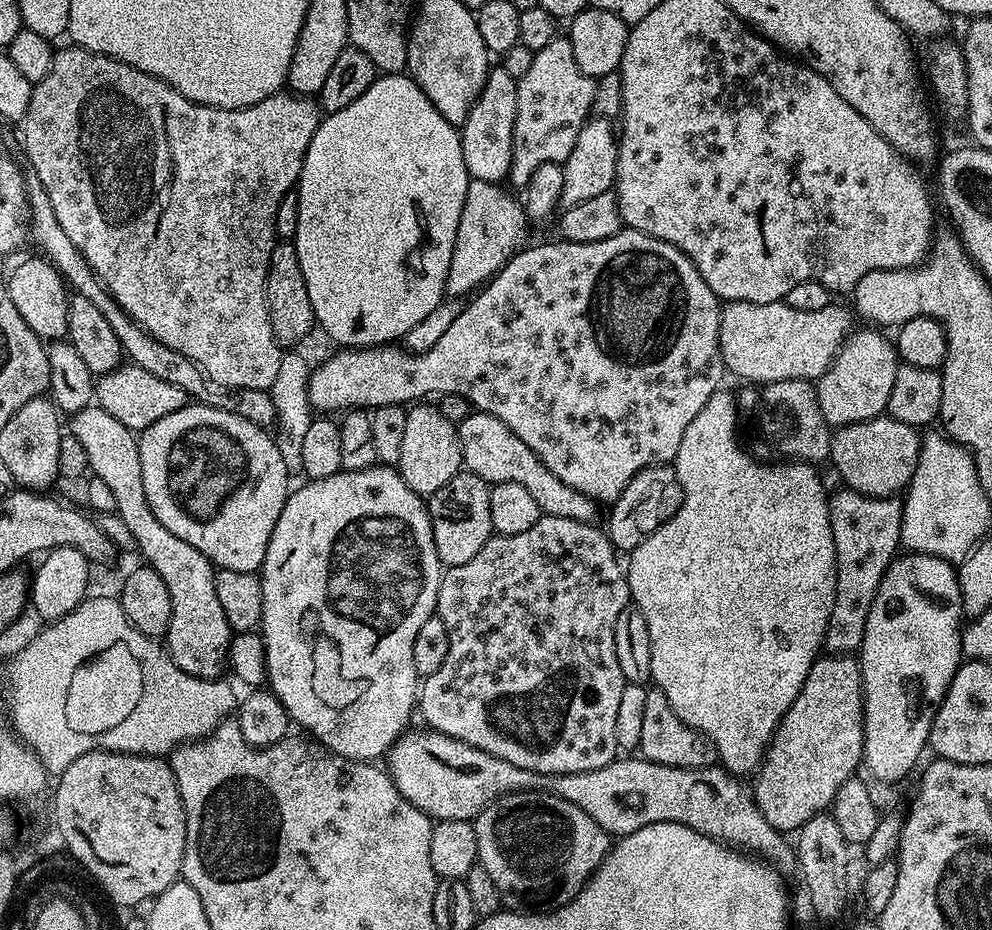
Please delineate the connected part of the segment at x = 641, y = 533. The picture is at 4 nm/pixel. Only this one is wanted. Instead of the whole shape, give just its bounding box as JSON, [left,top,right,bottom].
[606,464,683,554]

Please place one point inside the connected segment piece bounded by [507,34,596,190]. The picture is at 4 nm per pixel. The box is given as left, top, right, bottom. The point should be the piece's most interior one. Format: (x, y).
(555, 99)

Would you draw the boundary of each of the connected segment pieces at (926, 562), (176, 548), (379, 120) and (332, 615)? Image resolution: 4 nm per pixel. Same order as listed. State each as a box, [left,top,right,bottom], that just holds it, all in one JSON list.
[[858,552,964,784],[70,406,234,680],[294,74,469,348],[258,466,442,762]]

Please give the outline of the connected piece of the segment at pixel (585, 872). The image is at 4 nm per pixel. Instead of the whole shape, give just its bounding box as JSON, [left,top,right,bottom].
[474,792,610,910]

